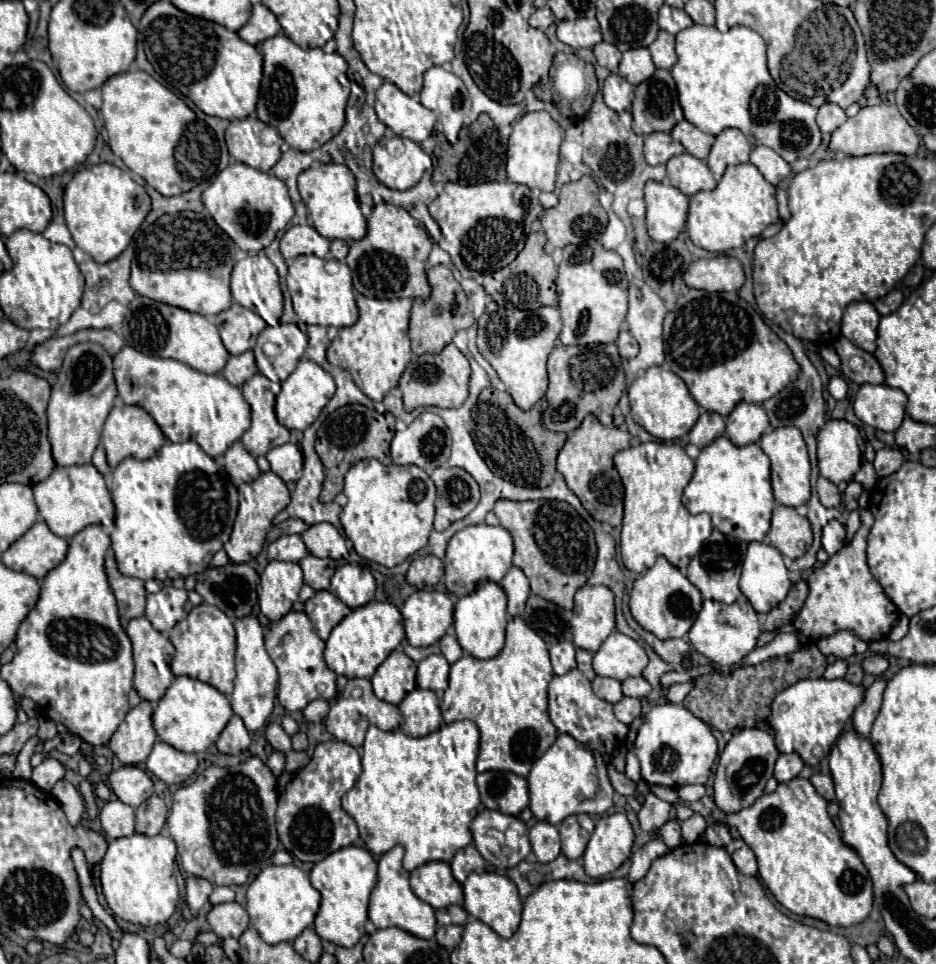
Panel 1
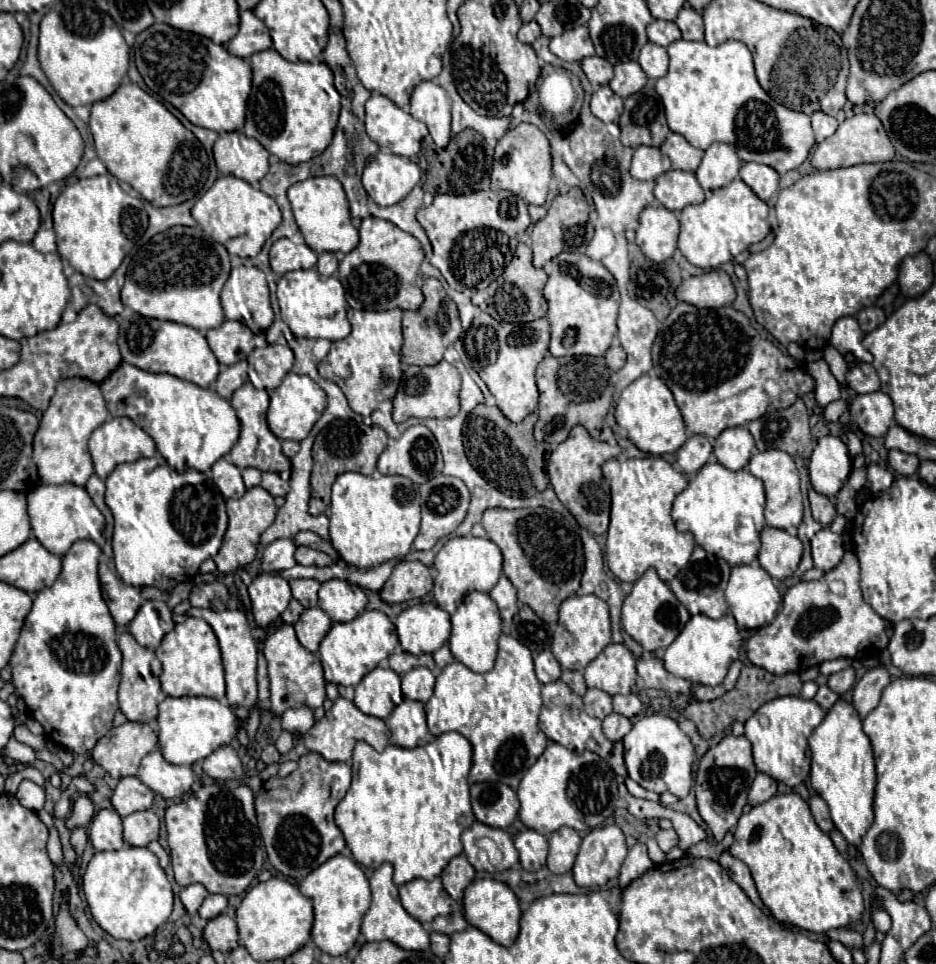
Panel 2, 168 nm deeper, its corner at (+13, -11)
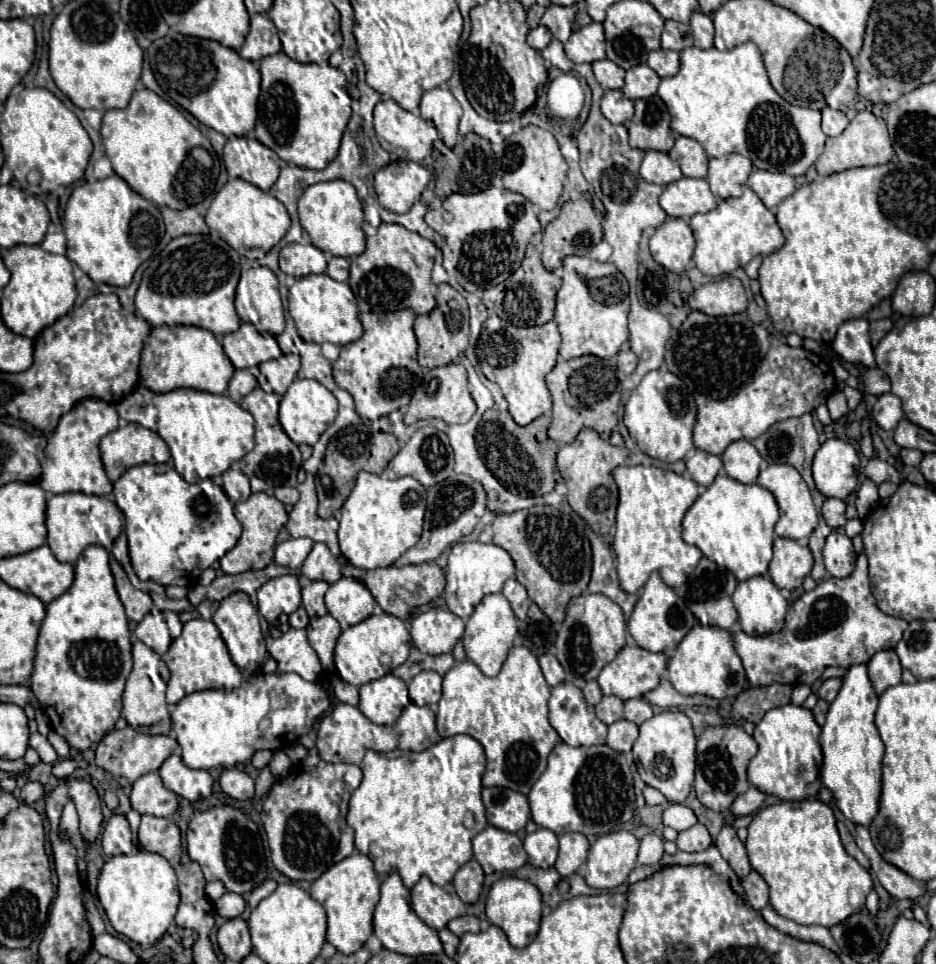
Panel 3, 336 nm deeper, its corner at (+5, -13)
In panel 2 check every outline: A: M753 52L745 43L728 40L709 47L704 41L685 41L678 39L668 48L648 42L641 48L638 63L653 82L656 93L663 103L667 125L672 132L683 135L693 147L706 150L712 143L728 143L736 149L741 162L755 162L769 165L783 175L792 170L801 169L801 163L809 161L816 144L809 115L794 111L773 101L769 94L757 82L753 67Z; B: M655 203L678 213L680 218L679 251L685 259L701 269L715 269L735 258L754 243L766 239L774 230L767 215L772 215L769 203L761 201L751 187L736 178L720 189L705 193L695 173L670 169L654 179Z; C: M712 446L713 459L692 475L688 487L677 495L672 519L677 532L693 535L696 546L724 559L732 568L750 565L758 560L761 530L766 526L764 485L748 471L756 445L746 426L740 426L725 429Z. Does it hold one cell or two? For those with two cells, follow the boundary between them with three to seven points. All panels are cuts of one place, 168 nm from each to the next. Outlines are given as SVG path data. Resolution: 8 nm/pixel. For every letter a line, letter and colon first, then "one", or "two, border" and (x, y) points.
A: two, border (668, 48), (667, 71), (652, 81)
B: two, border (706, 193), (701, 202), (685, 206), (678, 214)
C: two, border (713, 459), (730, 470), (747, 468)

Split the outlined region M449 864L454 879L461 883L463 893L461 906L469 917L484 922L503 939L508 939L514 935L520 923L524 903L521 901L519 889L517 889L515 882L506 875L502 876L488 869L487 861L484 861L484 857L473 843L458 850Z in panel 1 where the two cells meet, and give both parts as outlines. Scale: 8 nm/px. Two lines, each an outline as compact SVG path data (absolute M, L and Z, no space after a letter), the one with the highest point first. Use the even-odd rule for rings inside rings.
M473 843L458 850L449 864L454 879L459 883L463 883L472 872L482 873L489 868Z
M488 869L482 873L472 872L466 880L461 883L463 902L462 908L470 918L475 918L484 922L486 926L492 928L494 933L503 939L508 939L516 933L523 910L523 901L519 895L519 889L513 880L508 876L502 876Z

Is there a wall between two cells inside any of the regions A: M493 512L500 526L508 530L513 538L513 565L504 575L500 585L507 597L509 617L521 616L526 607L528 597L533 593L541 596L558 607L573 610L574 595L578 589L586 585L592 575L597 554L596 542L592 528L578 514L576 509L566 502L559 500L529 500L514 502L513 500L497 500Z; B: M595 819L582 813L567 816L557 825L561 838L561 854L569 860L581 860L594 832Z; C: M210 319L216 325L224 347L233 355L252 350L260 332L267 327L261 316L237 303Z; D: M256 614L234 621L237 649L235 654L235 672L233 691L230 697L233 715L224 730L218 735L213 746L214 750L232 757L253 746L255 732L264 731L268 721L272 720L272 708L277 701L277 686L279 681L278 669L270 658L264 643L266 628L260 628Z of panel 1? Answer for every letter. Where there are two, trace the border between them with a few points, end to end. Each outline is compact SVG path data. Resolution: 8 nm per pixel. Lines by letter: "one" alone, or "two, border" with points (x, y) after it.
A: two, border (512, 565), (523, 573), (529, 583), (531, 592)
B: one
C: one
D: two, border (233, 714), (235, 713), (241, 719), (245, 729), (252, 736)

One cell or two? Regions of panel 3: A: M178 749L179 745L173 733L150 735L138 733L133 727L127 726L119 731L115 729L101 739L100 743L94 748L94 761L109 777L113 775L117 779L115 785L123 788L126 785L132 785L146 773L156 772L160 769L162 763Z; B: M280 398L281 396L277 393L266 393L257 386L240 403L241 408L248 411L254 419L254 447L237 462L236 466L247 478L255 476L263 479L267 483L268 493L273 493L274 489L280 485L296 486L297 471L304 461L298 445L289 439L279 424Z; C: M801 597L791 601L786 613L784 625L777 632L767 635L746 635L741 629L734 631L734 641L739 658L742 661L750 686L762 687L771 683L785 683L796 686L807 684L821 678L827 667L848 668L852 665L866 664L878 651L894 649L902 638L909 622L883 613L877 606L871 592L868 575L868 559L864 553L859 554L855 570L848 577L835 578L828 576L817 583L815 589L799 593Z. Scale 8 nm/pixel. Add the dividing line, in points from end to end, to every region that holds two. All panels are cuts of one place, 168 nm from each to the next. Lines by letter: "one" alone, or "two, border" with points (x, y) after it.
A: one
B: one
C: one

